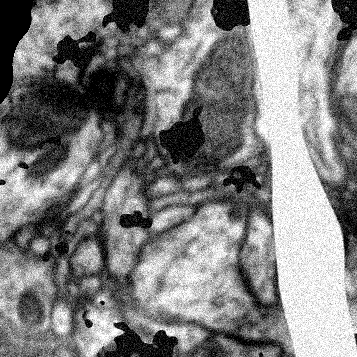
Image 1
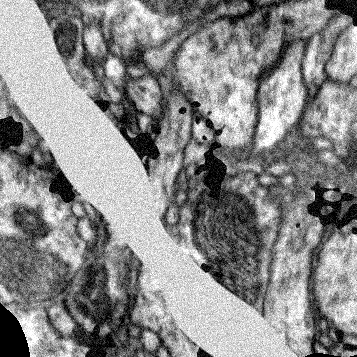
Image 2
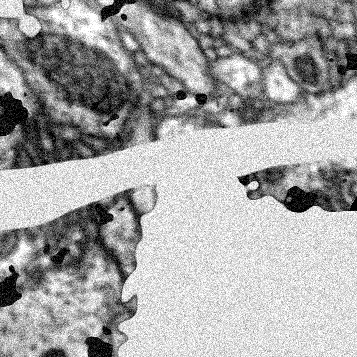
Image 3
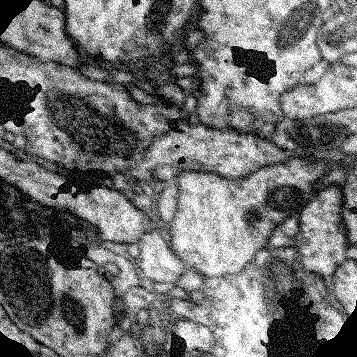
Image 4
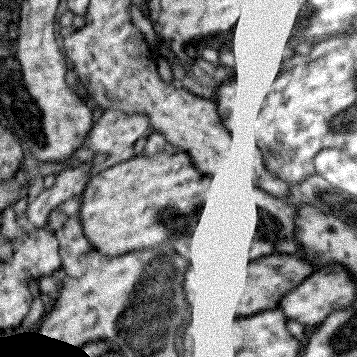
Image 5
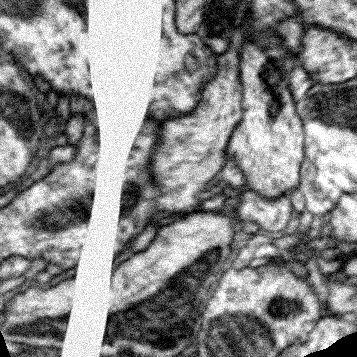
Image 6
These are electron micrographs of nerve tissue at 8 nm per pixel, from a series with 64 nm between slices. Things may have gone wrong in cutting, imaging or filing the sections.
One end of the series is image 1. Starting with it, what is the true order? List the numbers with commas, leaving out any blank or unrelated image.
1, 2, 3, 4, 6, 5

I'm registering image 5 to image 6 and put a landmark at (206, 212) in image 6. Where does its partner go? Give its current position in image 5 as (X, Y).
(86, 152)

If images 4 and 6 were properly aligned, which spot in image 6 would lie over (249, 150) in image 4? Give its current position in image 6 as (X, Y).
(219, 80)

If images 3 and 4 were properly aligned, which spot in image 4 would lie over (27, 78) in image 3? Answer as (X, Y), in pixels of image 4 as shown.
(74, 77)

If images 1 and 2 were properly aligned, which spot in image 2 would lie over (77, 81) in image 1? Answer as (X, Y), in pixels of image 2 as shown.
(68, 302)

